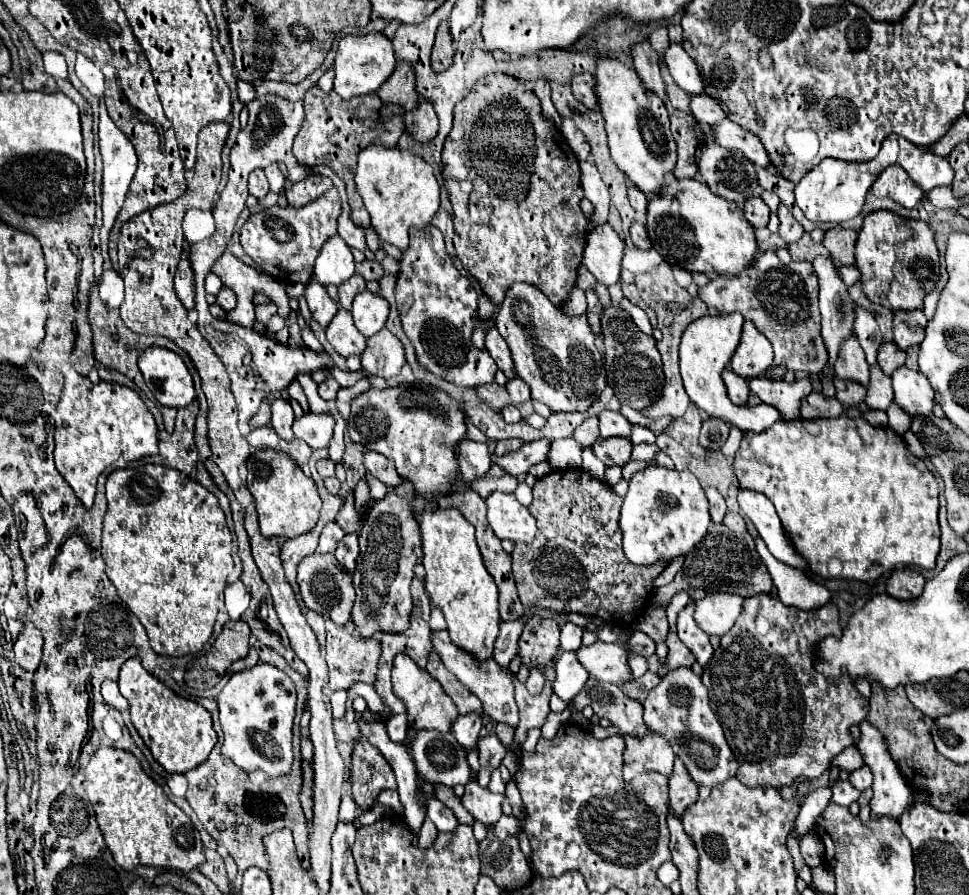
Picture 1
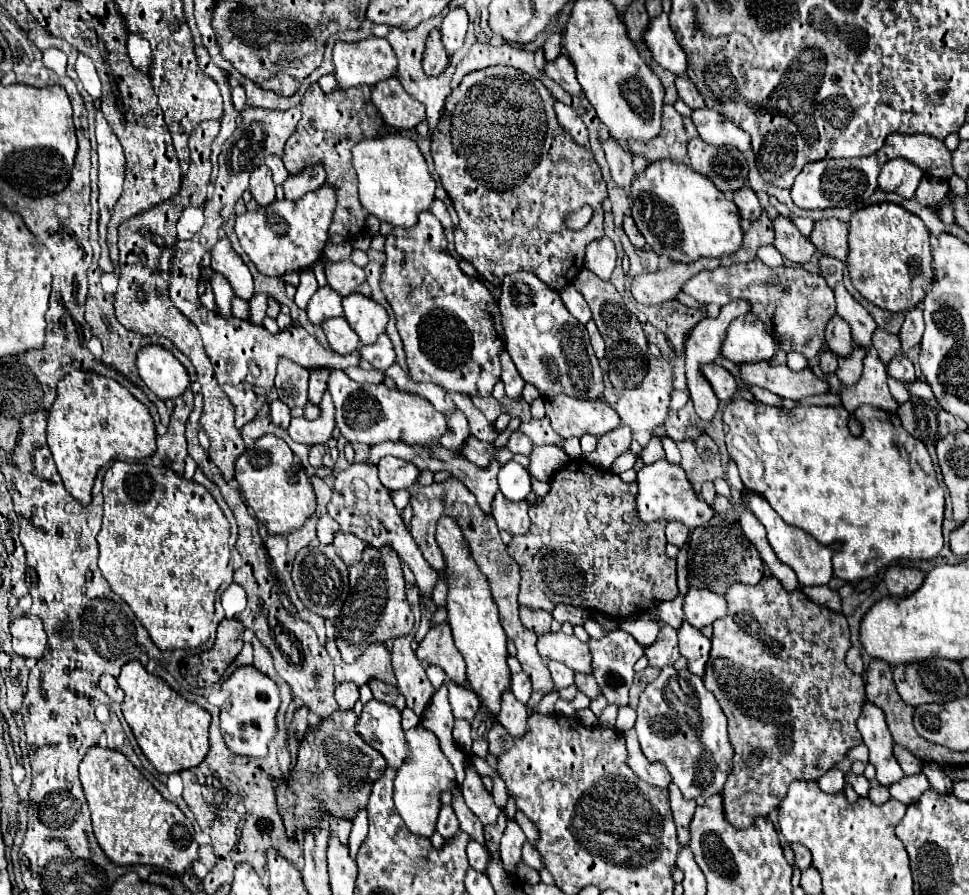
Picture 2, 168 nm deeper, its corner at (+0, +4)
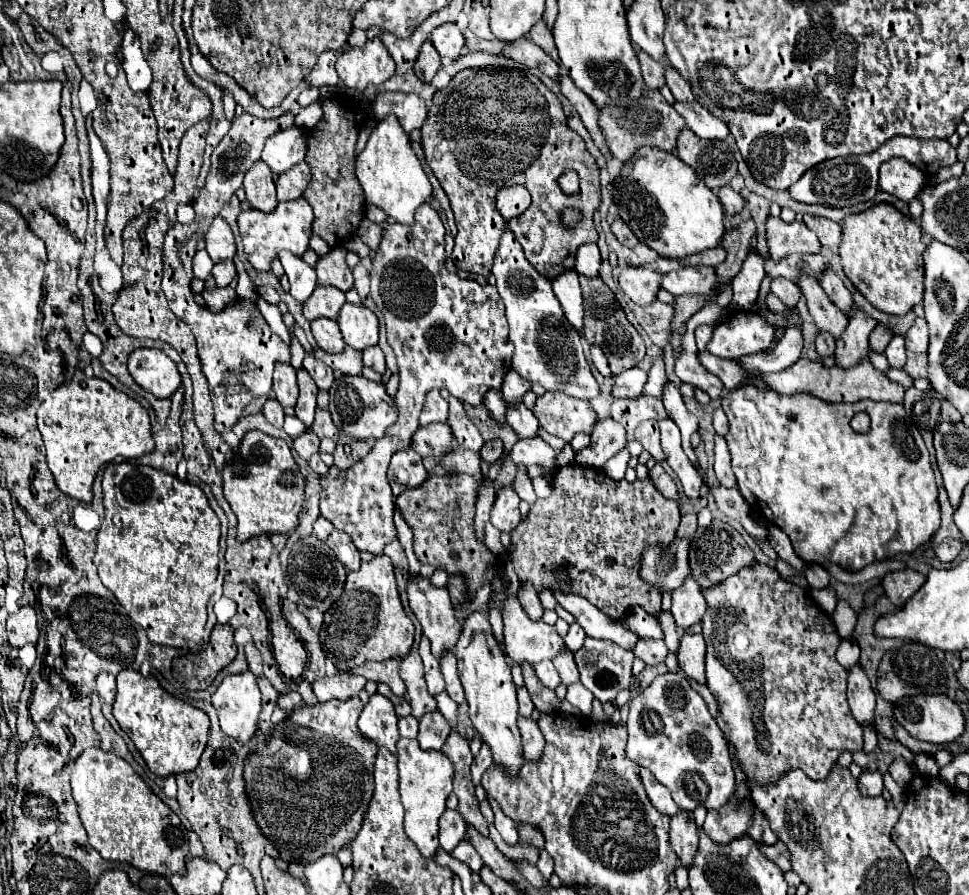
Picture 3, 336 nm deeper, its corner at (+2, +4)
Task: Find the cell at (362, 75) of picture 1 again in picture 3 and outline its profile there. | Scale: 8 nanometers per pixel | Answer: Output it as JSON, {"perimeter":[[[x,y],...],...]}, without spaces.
{"perimeter":[[[380,37],[376,39],[368,39],[362,47],[354,47],[354,49],[348,49],[344,51],[338,61],[336,61],[336,73],[340,75],[342,83],[350,89],[356,89],[360,93],[364,93],[368,87],[374,87],[374,85],[380,85],[384,83],[386,79],[390,79],[394,75],[394,59],[390,57],[390,53],[386,51],[386,47],[382,45]]]}

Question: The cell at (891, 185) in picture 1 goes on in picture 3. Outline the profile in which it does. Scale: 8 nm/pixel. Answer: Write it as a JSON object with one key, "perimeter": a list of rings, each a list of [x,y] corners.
{"perimeter":[[[890,159],[880,167],[880,189],[910,203],[924,187],[924,175],[902,159]]]}

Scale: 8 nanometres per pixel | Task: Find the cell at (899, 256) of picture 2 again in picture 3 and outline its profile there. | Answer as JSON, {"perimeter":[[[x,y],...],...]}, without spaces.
{"perimeter":[[[878,203],[864,213],[844,217],[840,259],[846,277],[880,311],[906,315],[916,303],[922,303],[924,267],[922,267],[922,231],[894,205]]]}

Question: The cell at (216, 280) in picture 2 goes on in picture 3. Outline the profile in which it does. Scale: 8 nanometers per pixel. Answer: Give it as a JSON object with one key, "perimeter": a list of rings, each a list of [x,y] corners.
{"perimeter":[[[220,261],[214,265],[212,275],[216,279],[216,287],[228,287],[236,277],[236,267],[232,261]]]}

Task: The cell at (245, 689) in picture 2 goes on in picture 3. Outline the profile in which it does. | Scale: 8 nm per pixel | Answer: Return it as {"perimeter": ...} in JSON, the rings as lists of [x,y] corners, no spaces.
{"perimeter":[[[252,671],[228,675],[212,695],[222,731],[238,743],[248,743],[256,733],[260,715],[260,689]]]}

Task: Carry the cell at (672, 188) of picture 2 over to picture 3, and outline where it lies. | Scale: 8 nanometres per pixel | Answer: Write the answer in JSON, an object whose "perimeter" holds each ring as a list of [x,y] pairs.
{"perimeter":[[[642,147],[634,155],[636,155],[634,159],[622,165],[620,177],[612,181],[614,185],[612,199],[614,199],[614,205],[618,207],[620,219],[634,231],[638,241],[646,243],[650,249],[654,249],[662,257],[674,257],[674,259],[682,259],[692,253],[716,247],[724,235],[724,209],[718,197],[694,173],[694,169],[682,163],[676,155],[666,153],[662,149],[654,149],[654,147]]]}

